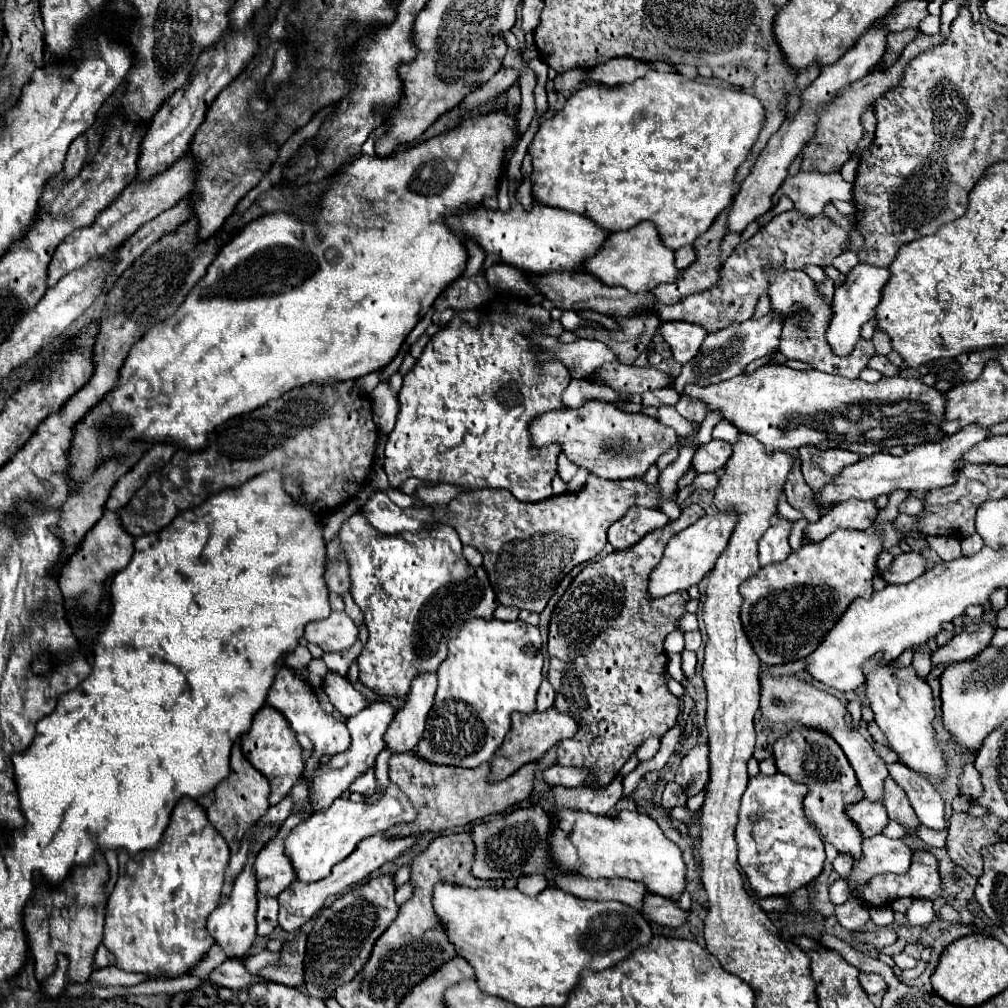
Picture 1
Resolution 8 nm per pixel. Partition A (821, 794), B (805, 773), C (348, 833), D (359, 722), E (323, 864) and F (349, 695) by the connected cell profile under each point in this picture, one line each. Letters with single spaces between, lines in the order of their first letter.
A B
C E
D
F

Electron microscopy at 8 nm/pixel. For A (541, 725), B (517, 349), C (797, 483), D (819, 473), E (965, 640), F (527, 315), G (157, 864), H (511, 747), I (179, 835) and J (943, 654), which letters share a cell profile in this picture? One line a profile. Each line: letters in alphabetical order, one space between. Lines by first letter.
A H
B F
C
D
E J
G I

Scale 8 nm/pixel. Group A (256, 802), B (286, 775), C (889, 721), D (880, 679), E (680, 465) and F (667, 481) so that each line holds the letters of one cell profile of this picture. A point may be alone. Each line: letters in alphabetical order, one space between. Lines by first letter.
A
B
C D
E F

